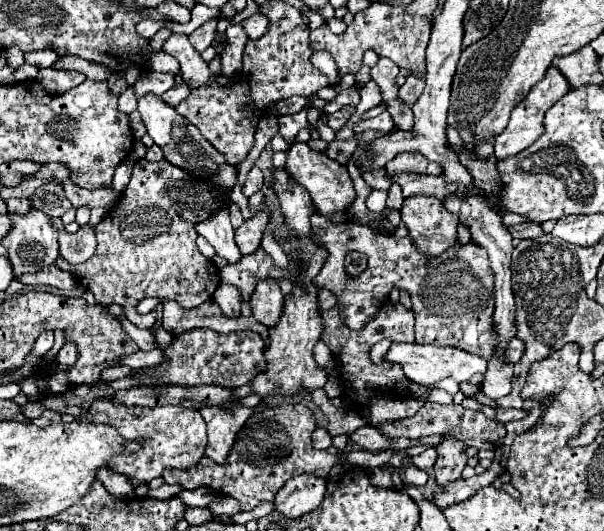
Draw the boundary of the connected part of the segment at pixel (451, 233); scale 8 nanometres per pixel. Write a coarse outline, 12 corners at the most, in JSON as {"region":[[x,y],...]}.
{"region":[[407,197],[401,219],[419,253],[437,257],[457,241],[443,201]]}

